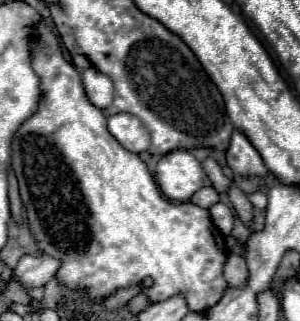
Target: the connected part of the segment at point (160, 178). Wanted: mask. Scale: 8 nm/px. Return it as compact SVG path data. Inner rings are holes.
M174 150L160 158L156 182L168 200L186 202L204 186L204 170L188 150Z

